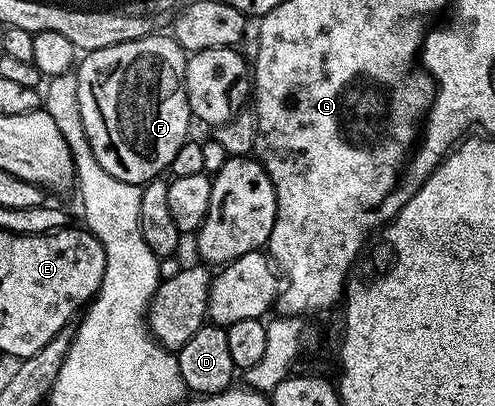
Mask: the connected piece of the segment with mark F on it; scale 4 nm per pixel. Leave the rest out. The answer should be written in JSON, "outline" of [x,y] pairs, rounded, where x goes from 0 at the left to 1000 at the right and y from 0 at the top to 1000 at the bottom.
{"outline":[[[307,84],[269,103],[244,103],[236,113],[212,113],[212,123],[188,123],[174,131],[156,158],[156,185],[160,190],[160,200],[156,202],[156,241],[164,261],[164,300],[172,300],[176,347],[196,389],[196,399],[204,399],[204,409],[212,419],[220,419],[220,429],[228,429],[228,438],[236,438],[244,448],[261,448],[263,453],[279,453],[283,458],[295,453],[301,443],[327,436],[343,416],[349,389],[358,382],[358,369],[366,369],[366,360],[380,345],[384,325],[378,323],[384,320],[386,305],[390,308],[386,264],[378,249],[374,212],[370,209],[380,131],[372,128],[370,116],[356,103],[352,86],[321,86]]]}

